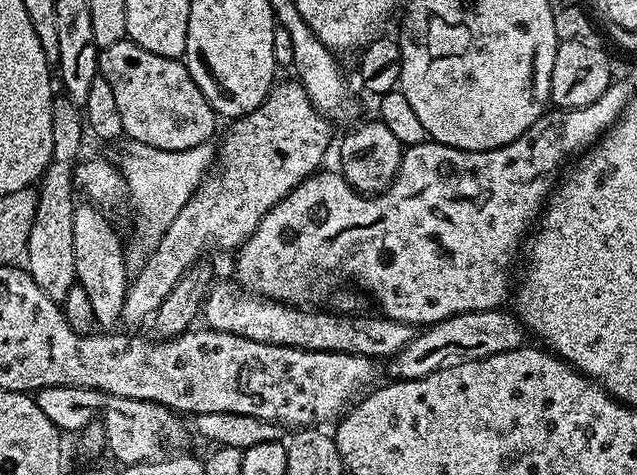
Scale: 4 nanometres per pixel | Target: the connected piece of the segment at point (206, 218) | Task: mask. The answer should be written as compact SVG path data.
M298 81L291 82L277 82L268 92L268 97L262 101L262 105L258 105L258 109L254 109L249 115L231 120L229 127L232 128L225 133L224 140L218 143L210 174L201 180L196 191L174 217L174 221L171 221L164 234L155 240L156 248L146 255L141 268L129 282L121 313L124 323L151 320L174 289L174 285L180 283L180 279L196 262L208 255L206 253L211 247L221 247L224 251L230 250L229 252L239 248L240 244L245 243L254 233L254 229L258 229L262 217L270 213L272 206L282 201L282 197L289 195L301 181L315 175L323 164L320 162L332 143L333 124L310 101L304 86Z

